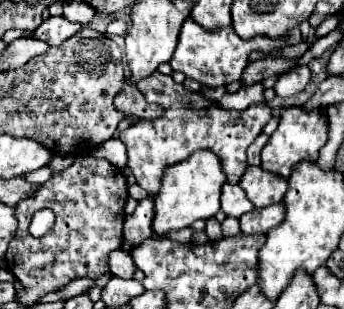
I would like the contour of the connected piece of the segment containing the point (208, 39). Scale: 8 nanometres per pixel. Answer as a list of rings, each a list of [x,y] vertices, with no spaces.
[[[191,18],[185,20],[183,28],[181,28],[181,36],[179,36],[179,44],[177,44],[177,52],[173,54],[173,60],[169,60],[173,70],[183,72],[187,78],[199,82],[201,86],[207,88],[217,88],[217,86],[227,86],[231,82],[237,82],[241,78],[243,68],[247,66],[247,56],[251,50],[263,50],[269,52],[273,48],[279,46],[287,46],[287,44],[297,44],[301,42],[301,32],[297,28],[293,28],[293,32],[289,32],[289,40],[287,42],[279,42],[279,40],[269,40],[263,36],[257,36],[253,40],[241,40],[231,26],[227,28],[219,28],[215,32],[209,32],[205,28],[201,28],[199,24],[195,24]]]

